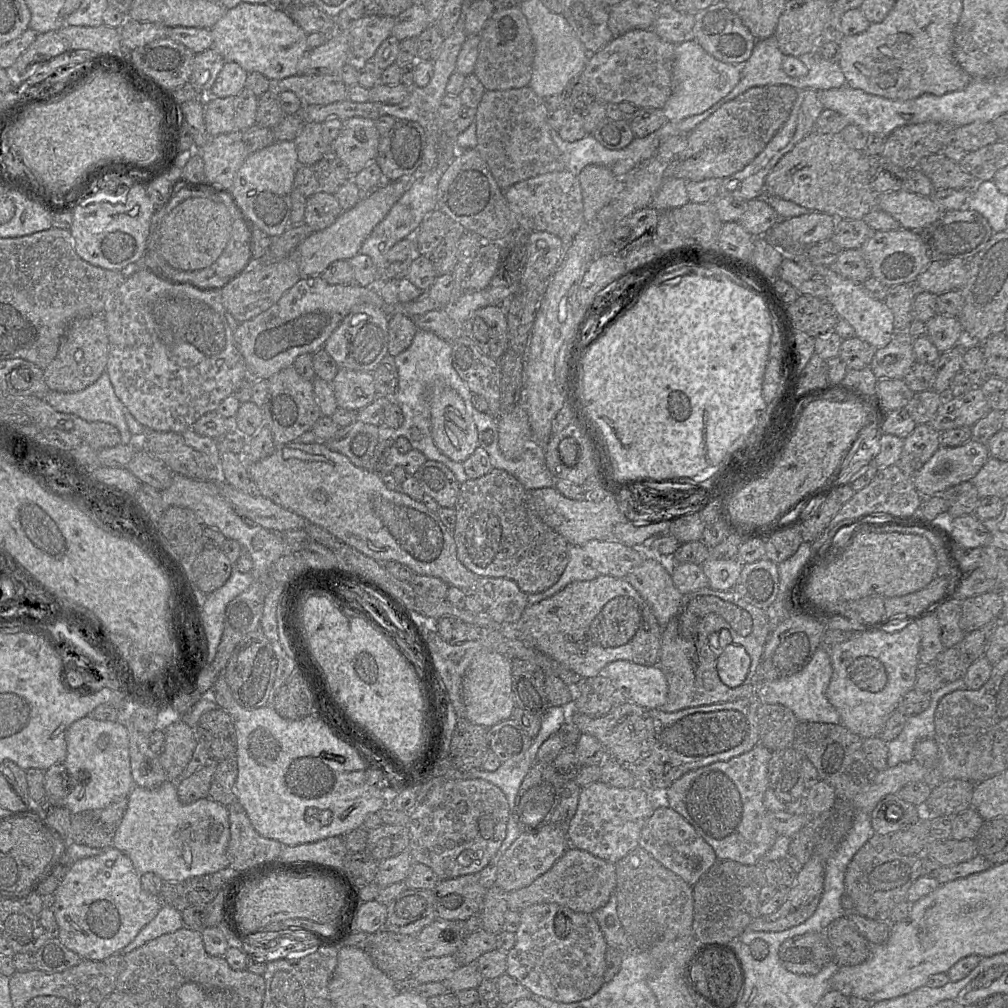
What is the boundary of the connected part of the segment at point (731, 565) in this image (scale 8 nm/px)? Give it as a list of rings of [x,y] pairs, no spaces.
[[[735,558],[707,559],[701,566],[709,580],[709,587],[725,591],[733,589],[743,564]]]

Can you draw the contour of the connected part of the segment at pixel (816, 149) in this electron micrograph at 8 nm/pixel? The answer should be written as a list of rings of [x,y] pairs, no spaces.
[[[812,131],[786,153],[768,174],[764,194],[836,219],[860,220],[877,208],[878,195],[869,184],[871,167],[872,162],[864,153],[849,147],[840,133],[821,134]]]

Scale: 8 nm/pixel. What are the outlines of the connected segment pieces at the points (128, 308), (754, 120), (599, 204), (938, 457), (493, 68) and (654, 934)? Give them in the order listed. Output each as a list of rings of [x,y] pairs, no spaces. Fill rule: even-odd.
[[[132,268],[128,271],[124,283],[109,296],[102,314],[106,323],[106,332],[109,340],[106,371],[117,397],[145,429],[182,434],[190,429],[200,417],[217,410],[220,403],[228,396],[233,395],[233,392],[245,379],[244,359],[234,342],[233,331],[229,327],[225,313],[226,309],[221,301],[219,290],[198,289],[191,284],[172,283],[159,278],[145,268]]]
[[[788,85],[753,87],[725,103],[687,135],[687,146],[666,169],[667,177],[698,182],[727,178],[746,167],[789,117],[798,91]]]
[[[599,164],[586,166],[578,179],[583,197],[585,223],[591,223],[602,208],[618,197],[622,190],[622,179]]]
[[[970,439],[960,446],[940,446],[933,456],[910,476],[922,497],[942,496],[946,490],[953,486],[971,482],[989,458],[987,445]]]
[[[499,5],[480,34],[474,74],[486,90],[509,90],[529,86],[535,58],[534,39],[519,5]]]
[[[637,847],[615,864],[617,913],[631,950],[649,950],[661,941],[693,935],[693,888]]]

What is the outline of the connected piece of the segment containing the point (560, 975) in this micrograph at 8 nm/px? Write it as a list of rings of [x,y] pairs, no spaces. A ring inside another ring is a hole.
[[[549,903],[532,905],[520,912],[521,923],[515,946],[507,953],[506,974],[518,980],[533,994],[560,1003],[574,1003],[596,994],[604,984],[606,951],[604,935],[593,914],[575,912],[567,907]]]

